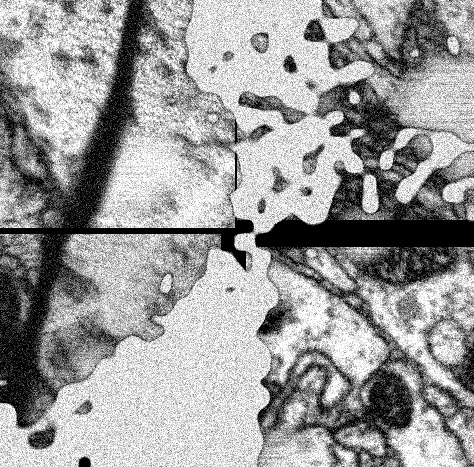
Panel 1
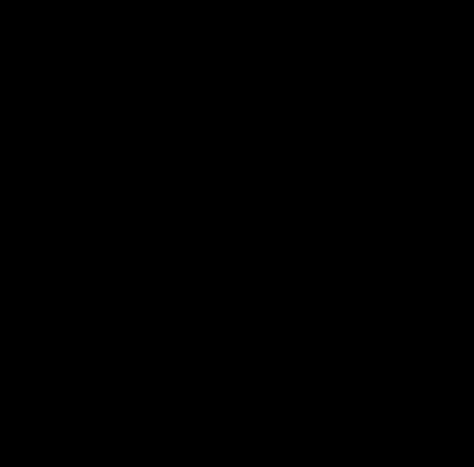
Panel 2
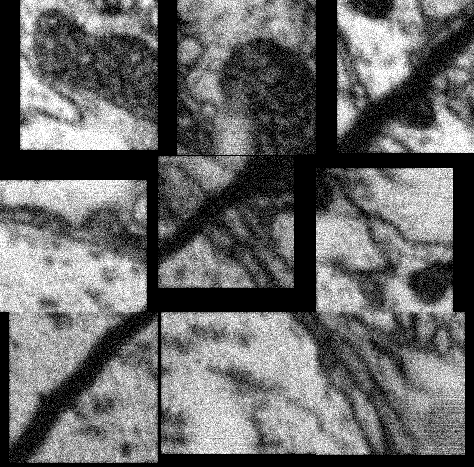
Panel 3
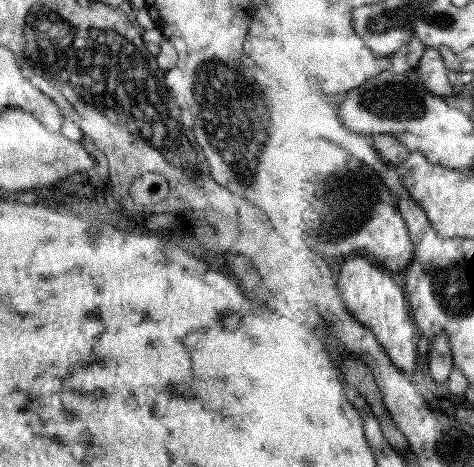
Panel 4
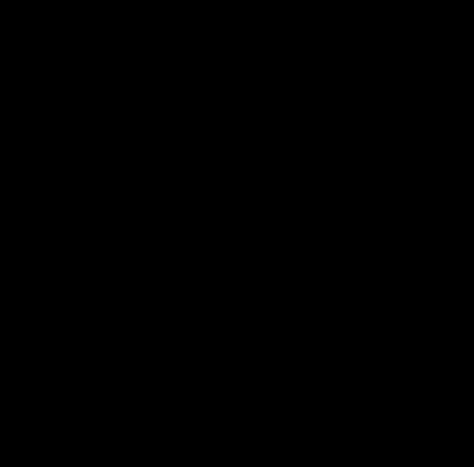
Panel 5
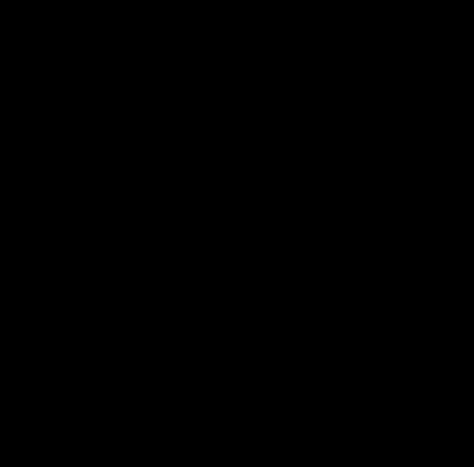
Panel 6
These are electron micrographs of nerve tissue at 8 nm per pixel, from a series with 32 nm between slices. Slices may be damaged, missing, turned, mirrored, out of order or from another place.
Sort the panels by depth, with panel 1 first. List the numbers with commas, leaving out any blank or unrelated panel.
1, 4, 3

